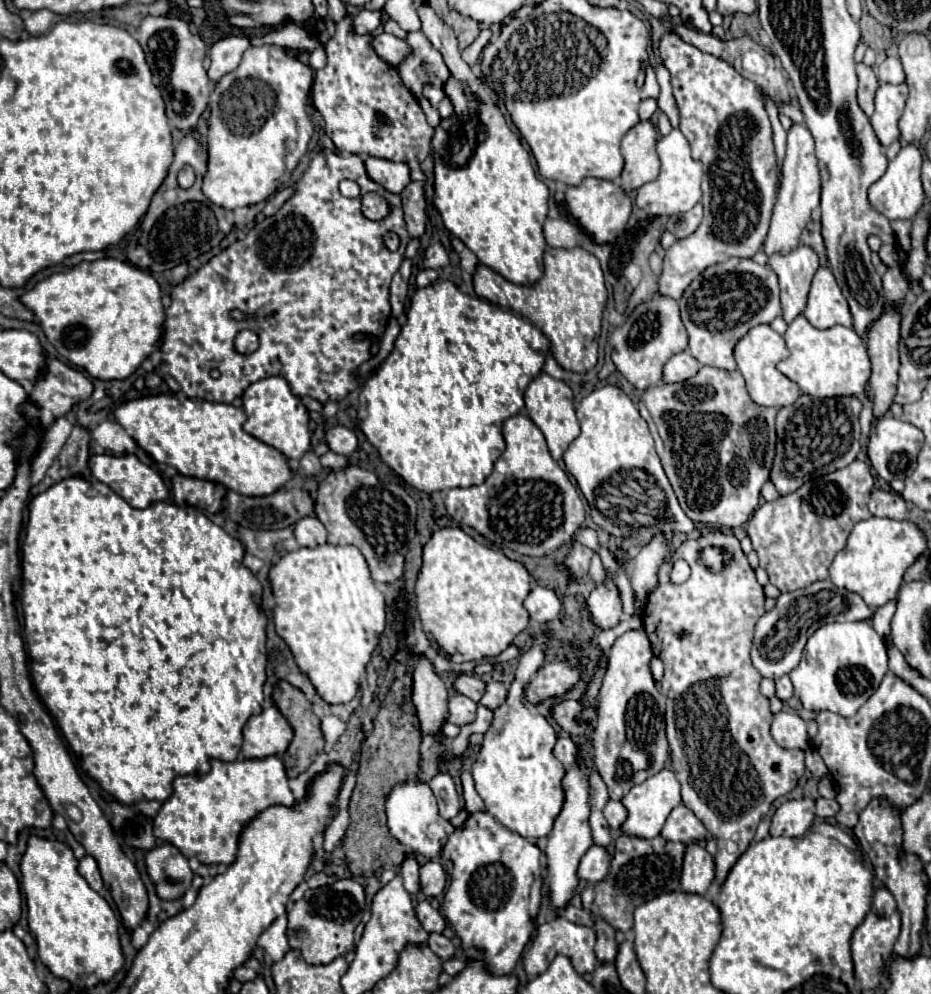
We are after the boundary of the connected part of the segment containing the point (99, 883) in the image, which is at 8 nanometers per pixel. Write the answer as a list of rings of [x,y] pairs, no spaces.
[[[85,855],[85,857],[79,861],[79,873],[85,877],[85,881],[89,883],[91,889],[101,891],[101,887],[103,887],[103,879],[101,879],[97,861],[95,861],[91,855]]]

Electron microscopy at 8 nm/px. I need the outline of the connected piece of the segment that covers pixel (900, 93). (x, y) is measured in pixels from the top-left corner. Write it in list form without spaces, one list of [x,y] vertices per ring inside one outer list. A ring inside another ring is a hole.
[[[883,85],[877,89],[875,95],[875,113],[871,115],[871,125],[875,135],[883,147],[895,143],[901,135],[899,119],[905,109],[909,89],[907,85]]]

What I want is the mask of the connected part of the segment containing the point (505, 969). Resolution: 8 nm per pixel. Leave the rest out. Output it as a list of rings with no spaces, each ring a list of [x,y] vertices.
[[[477,811],[467,817],[463,827],[449,835],[447,843],[443,845],[443,855],[445,859],[453,861],[451,885],[443,899],[443,915],[459,935],[465,953],[471,953],[475,945],[483,945],[483,949],[487,949],[487,961],[491,961],[491,969],[495,969],[495,973],[513,973],[517,959],[535,931],[535,917],[541,901],[541,881],[537,879],[537,873],[541,871],[541,851],[529,839],[503,829],[503,825],[499,825],[491,813]]]

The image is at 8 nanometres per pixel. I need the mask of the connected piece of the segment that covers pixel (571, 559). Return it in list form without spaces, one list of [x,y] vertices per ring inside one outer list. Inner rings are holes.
[[[573,543],[573,549],[569,553],[569,557],[565,559],[565,567],[569,567],[569,571],[575,577],[583,577],[589,569],[589,561],[593,557],[593,551],[581,543]]]

